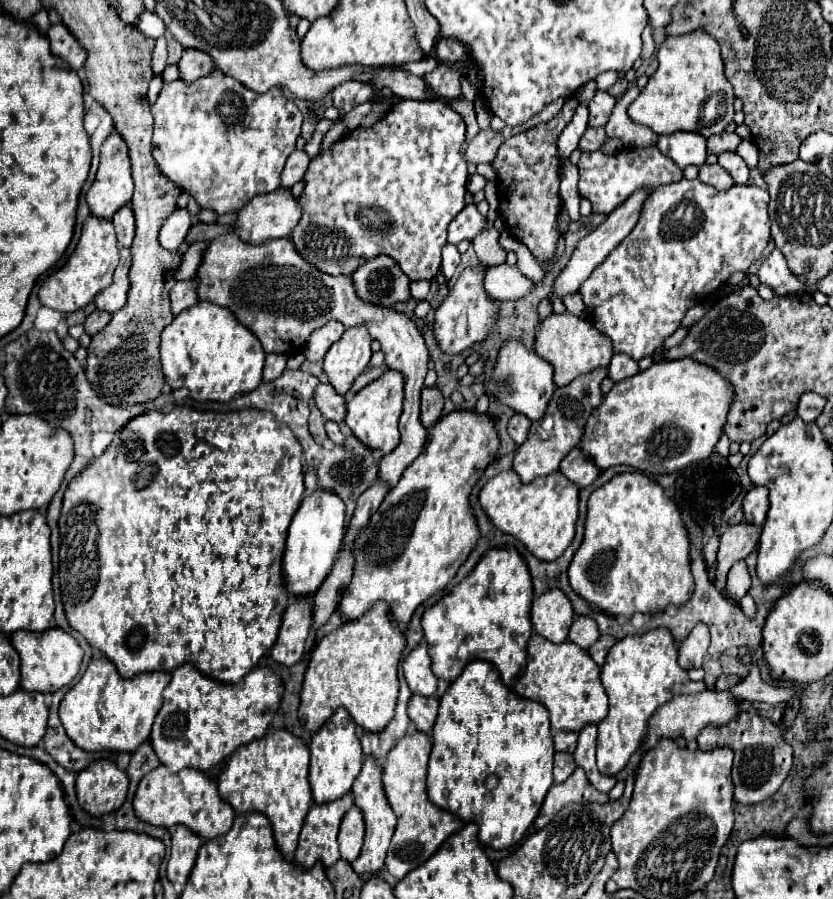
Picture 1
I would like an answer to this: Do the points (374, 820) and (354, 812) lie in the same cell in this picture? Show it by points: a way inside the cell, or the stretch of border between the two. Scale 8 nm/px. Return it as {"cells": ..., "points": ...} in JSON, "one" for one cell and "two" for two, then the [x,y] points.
{"cells":"two","points":[[350,864],[361,854],[366,831],[363,812],[354,804]]}

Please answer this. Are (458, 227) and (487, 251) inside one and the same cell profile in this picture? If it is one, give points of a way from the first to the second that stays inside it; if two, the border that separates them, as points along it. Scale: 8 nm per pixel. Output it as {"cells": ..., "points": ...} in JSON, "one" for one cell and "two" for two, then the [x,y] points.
{"cells":"two","points":[[472,241],[473,239],[475,239],[477,235],[480,235],[480,232],[486,231],[486,228],[488,228],[489,223]]}

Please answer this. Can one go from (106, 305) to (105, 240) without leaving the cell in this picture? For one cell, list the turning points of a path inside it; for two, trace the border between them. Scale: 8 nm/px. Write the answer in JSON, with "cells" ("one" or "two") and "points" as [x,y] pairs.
{"cells":"two","points":[[94,301],[94,298],[101,291],[103,291],[103,289],[107,289],[107,287],[110,287],[112,285],[113,275],[120,261],[120,248]]}

